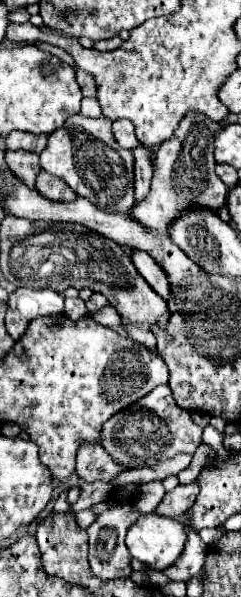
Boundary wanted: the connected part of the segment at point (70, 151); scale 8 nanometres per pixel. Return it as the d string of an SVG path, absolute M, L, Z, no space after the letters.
M82 113L66 119L64 127L48 135L48 147L40 153L40 165L50 175L68 183L68 187L90 199L96 207L110 213L130 213L134 207L134 155L122 149L112 135L112 121L106 117L84 117Z

